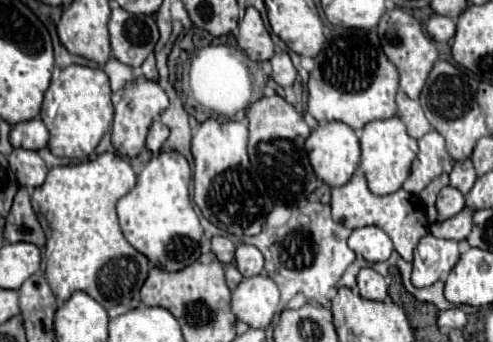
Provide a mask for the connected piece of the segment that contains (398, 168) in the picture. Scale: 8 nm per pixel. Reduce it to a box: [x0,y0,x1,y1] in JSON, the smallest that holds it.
[354,104,418,196]

